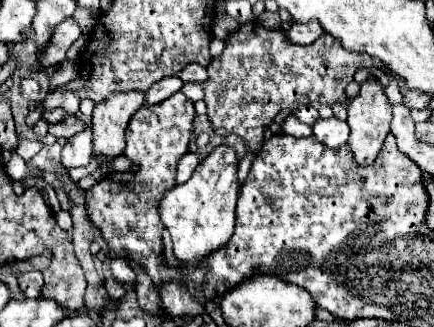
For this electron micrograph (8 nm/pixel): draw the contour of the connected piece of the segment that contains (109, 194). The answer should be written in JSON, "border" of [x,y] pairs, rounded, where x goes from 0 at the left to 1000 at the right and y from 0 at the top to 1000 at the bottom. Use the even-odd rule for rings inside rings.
{"border":[[[408,281],[394,300],[366,312],[348,330],[343,324],[320,330],[293,385],[293,459],[288,459],[288,477],[297,489],[306,489],[311,502],[320,502],[320,526],[256,526],[233,557],[224,557],[210,581],[200,581],[200,630],[205,630],[210,679],[228,697],[242,740],[251,746],[256,789],[274,789],[274,783],[288,789],[293,777],[302,777],[302,795],[320,801],[343,832],[353,869],[366,881],[385,875],[389,862],[403,862],[403,844],[399,844],[403,826],[380,813],[376,789],[371,789],[371,765],[376,765],[371,709],[380,691],[366,667],[362,630],[366,630],[366,606],[389,575],[403,569],[403,514],[408,514],[412,483],[431,465],[431,446],[435,446],[435,428],[445,410],[445,361],[449,361],[445,312],[431,306],[422,294],[422,281]]]}

